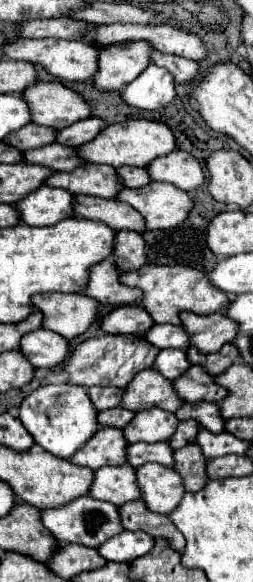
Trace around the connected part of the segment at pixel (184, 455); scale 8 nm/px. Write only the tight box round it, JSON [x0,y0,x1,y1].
[173,445,207,491]

